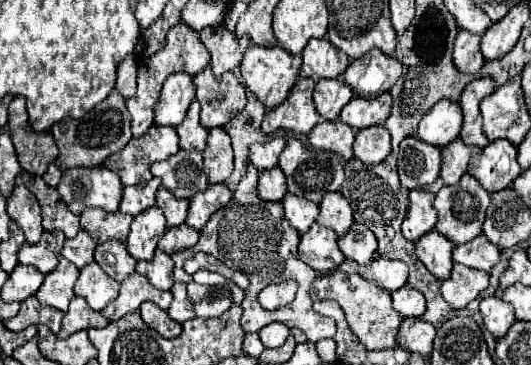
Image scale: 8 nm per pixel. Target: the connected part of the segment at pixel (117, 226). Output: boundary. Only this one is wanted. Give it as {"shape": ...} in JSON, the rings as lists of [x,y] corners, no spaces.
{"shape":[[[90,208],[84,210],[80,214],[80,224],[82,228],[100,244],[106,240],[120,240],[126,242],[126,236],[130,232],[130,224],[132,224],[132,216],[130,214],[122,214],[122,212],[114,212],[110,216],[110,212],[100,210],[100,208]]]}

